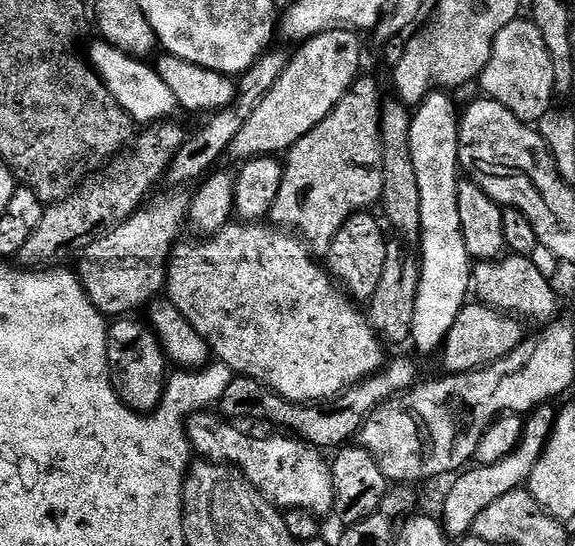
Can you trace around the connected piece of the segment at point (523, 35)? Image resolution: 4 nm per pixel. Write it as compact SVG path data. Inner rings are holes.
M520 16L497 32L497 40L493 40L493 52L477 79L477 86L483 89L480 91L486 97L513 112L519 122L537 124L553 110L553 60L549 60L549 48L545 48L545 40L535 22Z

